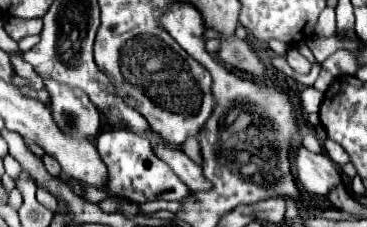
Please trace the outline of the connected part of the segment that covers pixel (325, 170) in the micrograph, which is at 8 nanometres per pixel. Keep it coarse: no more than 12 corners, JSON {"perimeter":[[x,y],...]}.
{"perimeter":[[297,148],[297,180],[311,198],[341,180],[327,154]]}

